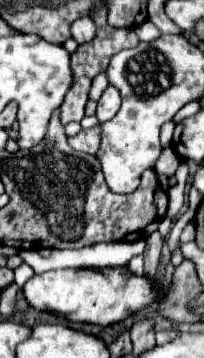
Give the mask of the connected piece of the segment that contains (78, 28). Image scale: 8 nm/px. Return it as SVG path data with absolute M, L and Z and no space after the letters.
M83 18L83 20L73 22L71 34L73 34L73 38L75 38L79 44L85 44L85 42L89 42L89 40L95 38L95 30L97 30L97 28L95 28L93 20L91 20L91 18Z

